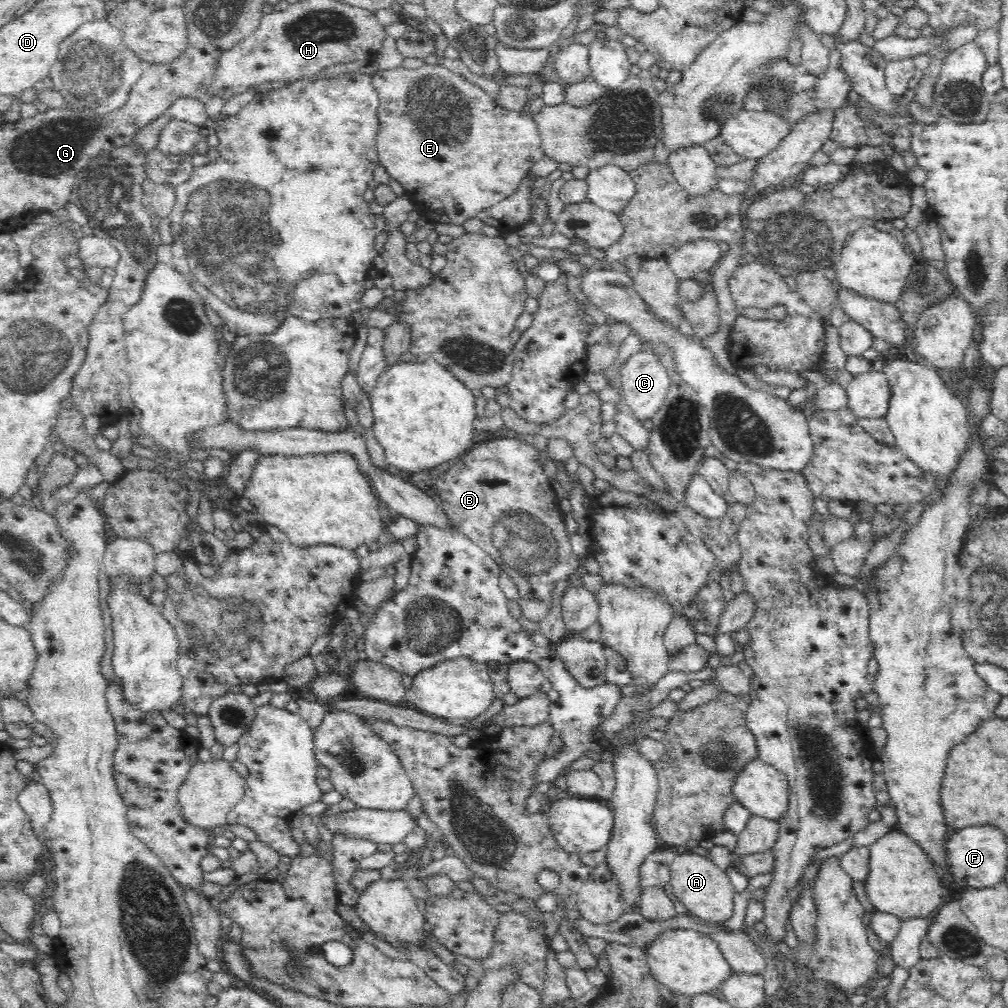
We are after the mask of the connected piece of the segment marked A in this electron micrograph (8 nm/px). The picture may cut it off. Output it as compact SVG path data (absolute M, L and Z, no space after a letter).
M680 854L672 864L671 878L675 896L698 918L722 922L732 916L736 908L735 889L725 870L716 866L712 860L698 854Z

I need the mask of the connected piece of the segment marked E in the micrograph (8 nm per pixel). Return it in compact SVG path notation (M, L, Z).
M442 62L439 64L424 64L420 68L404 68L398 66L391 70L378 70L371 76L373 85L379 98L379 107L377 117L379 128L375 134L375 145L379 156L379 164L382 165L386 172L391 176L392 182L398 182L405 189L406 196L415 204L417 213L430 223L436 224L456 224L460 226L468 222L470 218L477 216L479 212L486 210L495 202L502 200L506 195L510 195L519 185L521 178L527 170L530 170L538 160L540 160L546 151L542 145L540 129L535 122L532 111L521 111L506 109L495 102L495 98L487 95L480 87L460 74L454 73L446 68Z

